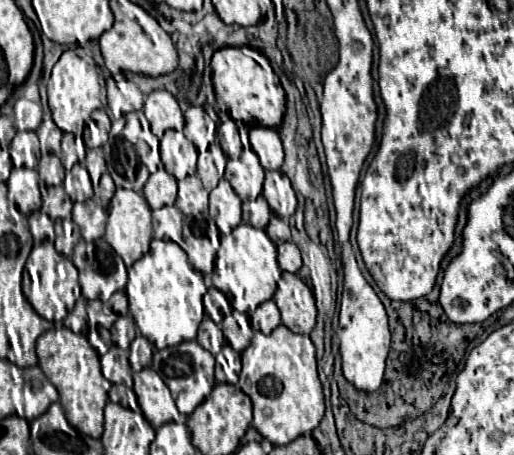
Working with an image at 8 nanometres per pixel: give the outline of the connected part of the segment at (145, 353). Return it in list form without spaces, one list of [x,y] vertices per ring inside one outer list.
[[[138,334],[130,344],[129,349],[124,351],[129,352],[129,363],[133,374],[141,371],[143,367],[147,367],[152,362],[153,347],[141,334]]]

